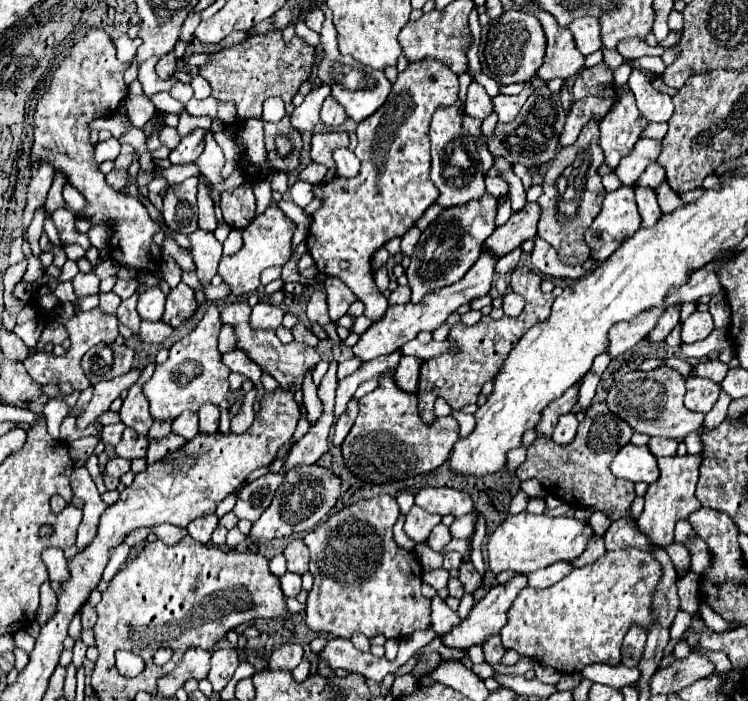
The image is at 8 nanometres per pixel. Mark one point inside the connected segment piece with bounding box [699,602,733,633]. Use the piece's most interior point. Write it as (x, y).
(712, 619)

